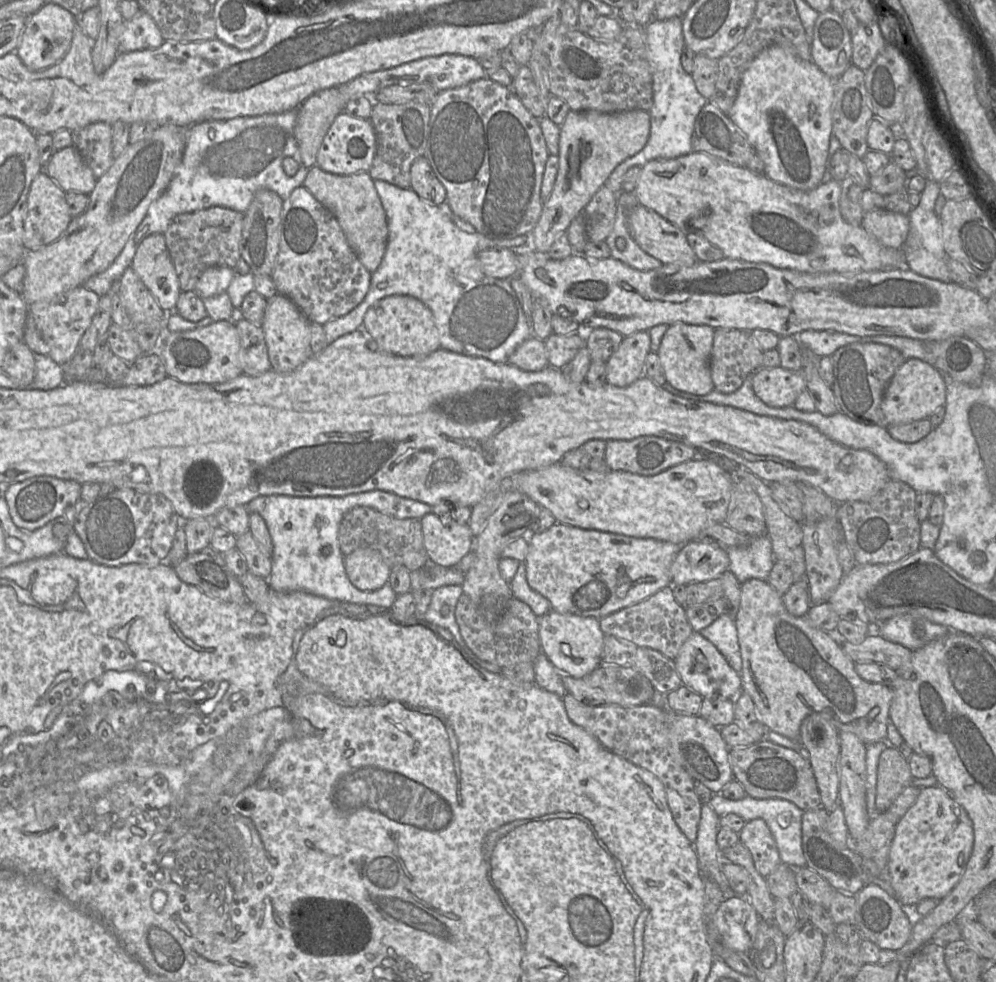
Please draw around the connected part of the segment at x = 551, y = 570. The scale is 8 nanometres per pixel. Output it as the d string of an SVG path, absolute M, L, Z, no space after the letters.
M557 522L544 532L530 536L528 554L523 563L529 586L547 598L553 610L601 619L672 585L670 569L680 546L654 538L637 538Z

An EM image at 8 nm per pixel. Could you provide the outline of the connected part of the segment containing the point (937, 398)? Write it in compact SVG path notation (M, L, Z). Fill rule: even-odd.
M917 358L907 359L896 371L889 382L881 401L885 425L907 424L929 418L938 408L945 406L946 384L943 374L934 366Z

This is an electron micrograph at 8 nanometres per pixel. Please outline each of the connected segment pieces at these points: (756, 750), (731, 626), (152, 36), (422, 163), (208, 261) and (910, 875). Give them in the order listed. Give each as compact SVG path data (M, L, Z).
M766 738L747 747L735 747L730 750L730 763L733 776L744 787L746 794L757 799L779 798L794 803L802 811L822 807L821 796L812 766L804 752L780 746Z
M721 614L714 622L700 631L725 657L738 673L742 670L742 657L735 621L727 614Z
M140 10L131 20L124 20L120 53L160 47L164 38L153 18Z
M424 155L416 158L411 165L410 188L425 201L436 205L446 204L445 187Z
M213 206L196 212L179 214L172 220L163 235L182 292L195 291L199 277L208 268L215 266L225 266L232 269L236 268L237 263L241 258L239 247L242 238L243 219L244 213L221 206Z
M942 787L920 789L915 803L896 824L888 862L888 879L891 892L898 902L907 909L924 898L941 900L959 882L969 861L974 843L972 822L964 808Z

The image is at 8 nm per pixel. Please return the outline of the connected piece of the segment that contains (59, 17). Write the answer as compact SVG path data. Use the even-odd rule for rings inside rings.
M45 2L32 15L26 17L25 27L21 35L16 54L31 71L41 71L57 64L68 52L77 18L59 5Z

